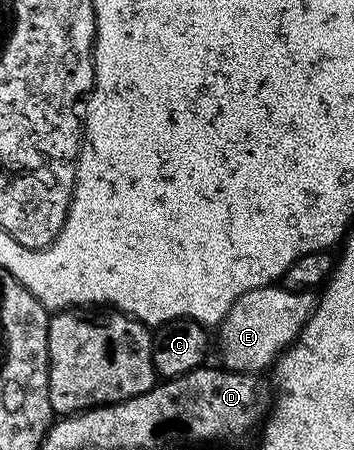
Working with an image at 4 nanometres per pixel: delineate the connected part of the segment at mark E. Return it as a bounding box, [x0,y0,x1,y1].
[216,283,315,375]

